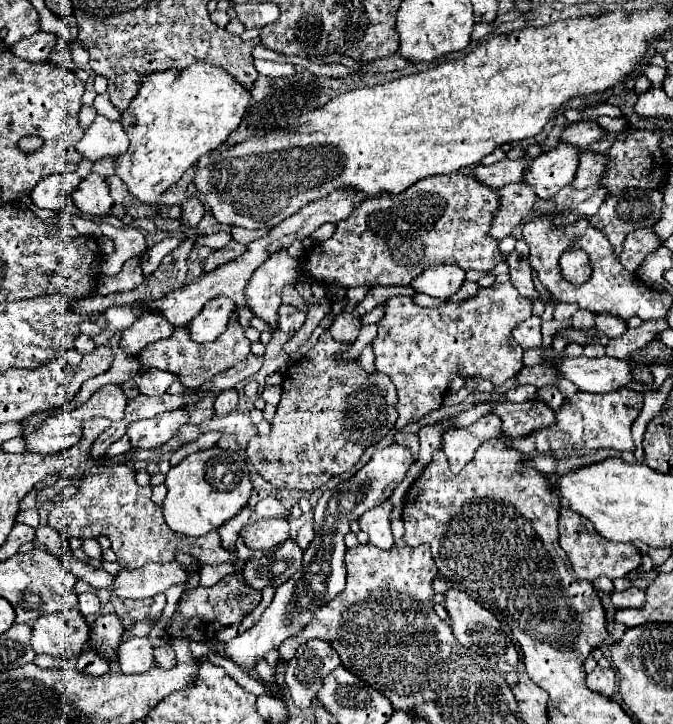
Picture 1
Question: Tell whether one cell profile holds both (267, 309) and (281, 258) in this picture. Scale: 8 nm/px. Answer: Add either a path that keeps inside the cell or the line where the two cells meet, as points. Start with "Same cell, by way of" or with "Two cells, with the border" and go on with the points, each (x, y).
Same cell, by way of (257, 298)

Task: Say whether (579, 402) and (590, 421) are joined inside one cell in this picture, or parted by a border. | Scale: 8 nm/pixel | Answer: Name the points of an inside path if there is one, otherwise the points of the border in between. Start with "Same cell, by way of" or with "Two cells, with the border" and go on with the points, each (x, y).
Same cell, by way of (589, 412)

